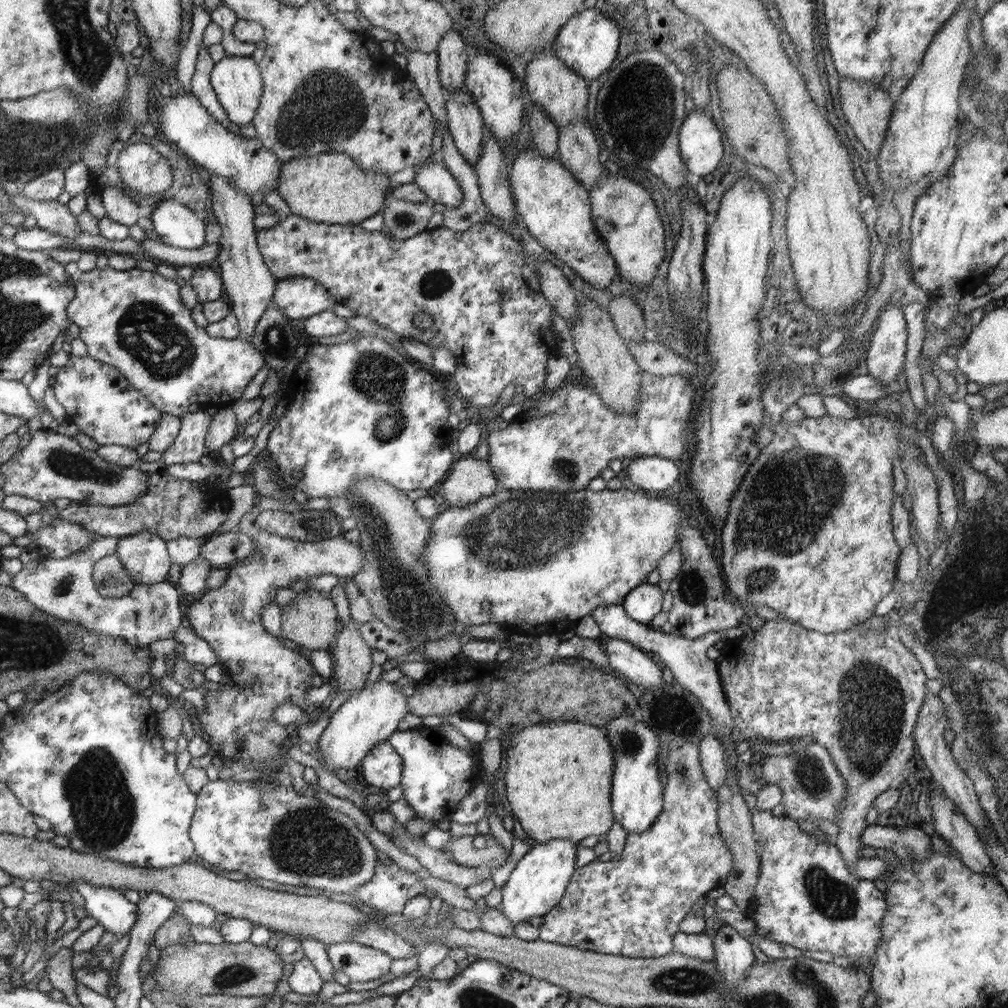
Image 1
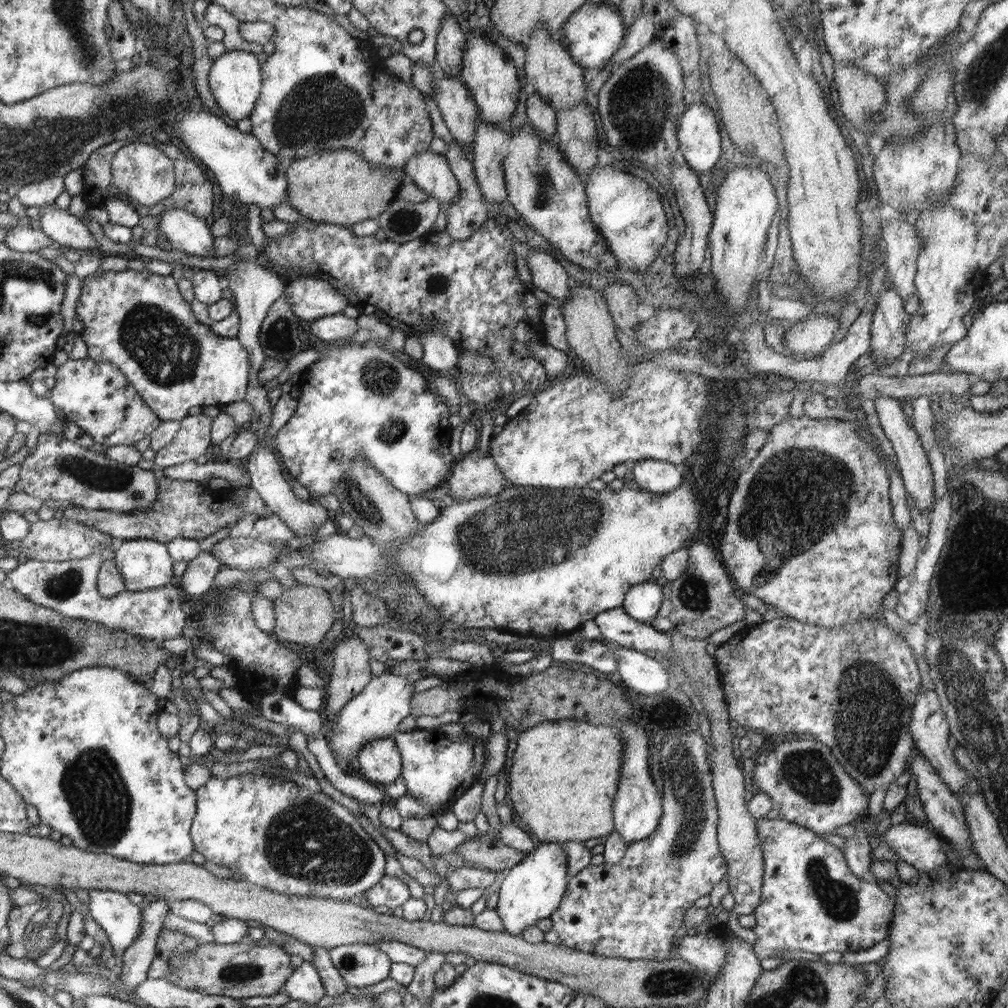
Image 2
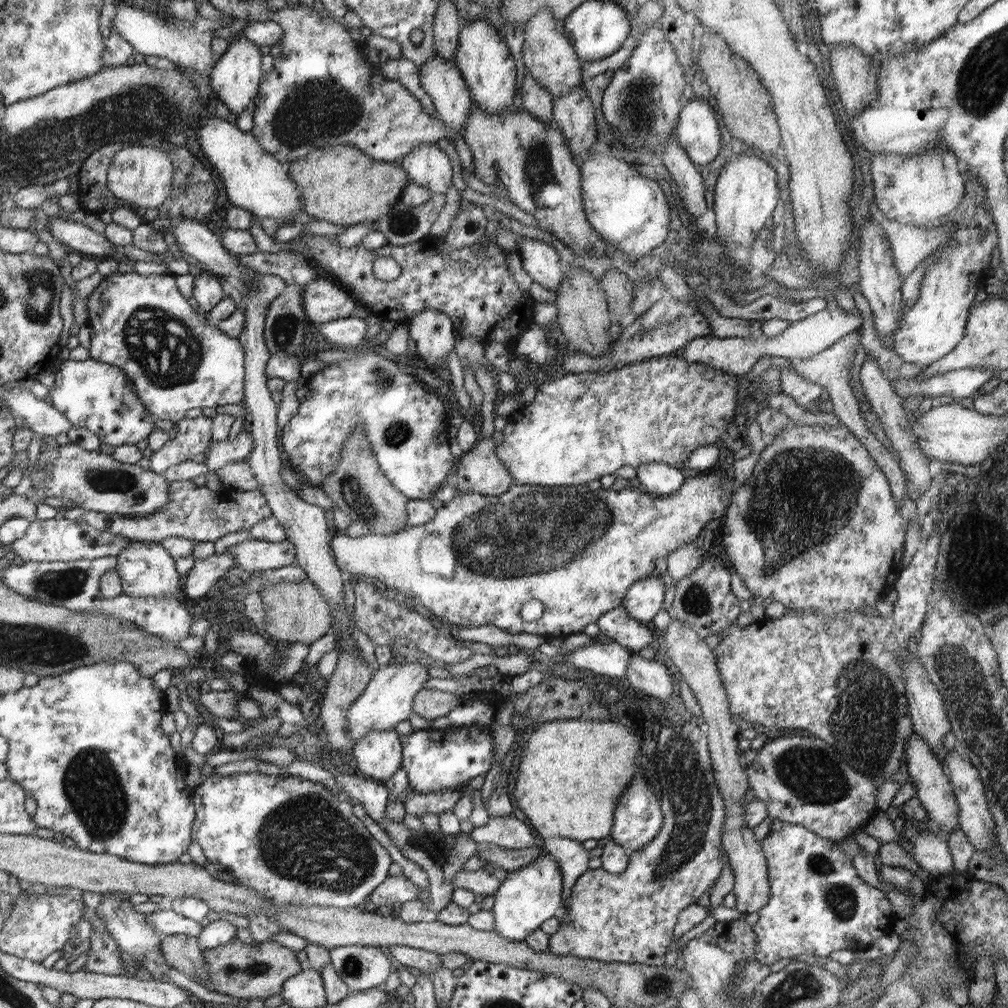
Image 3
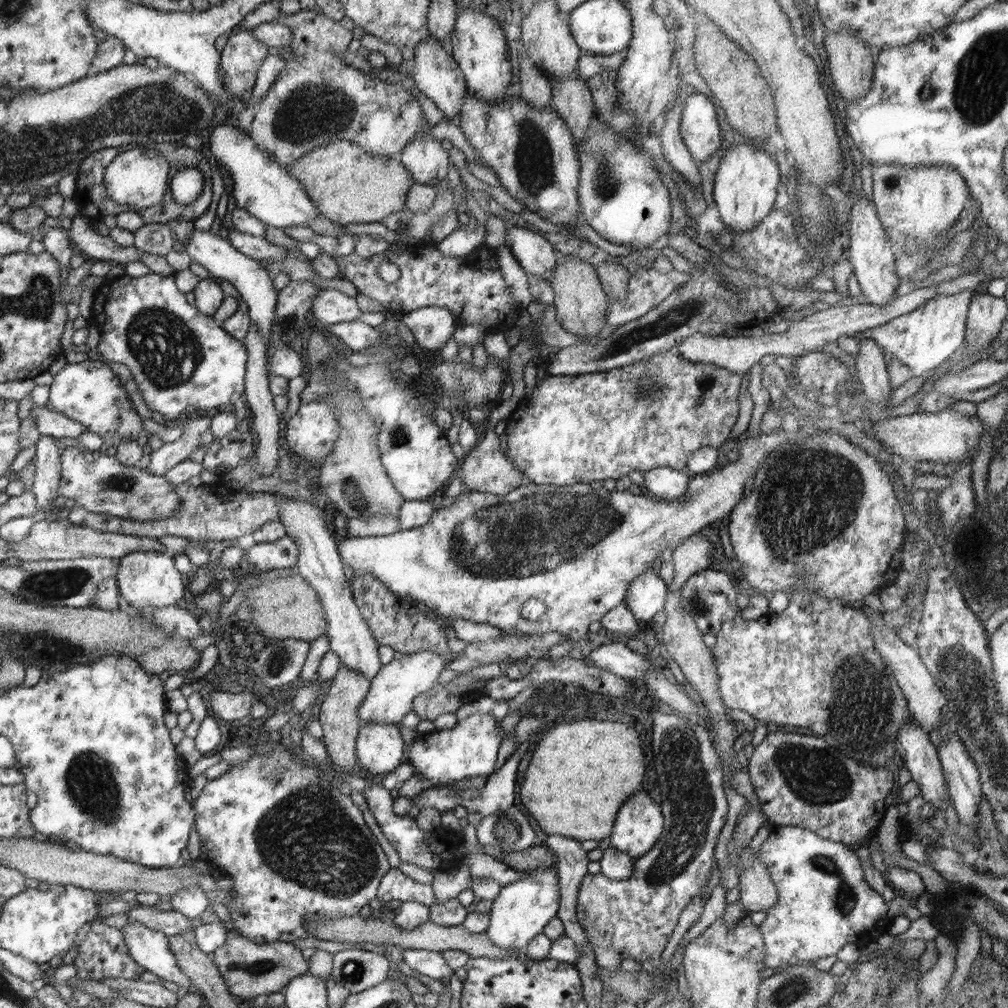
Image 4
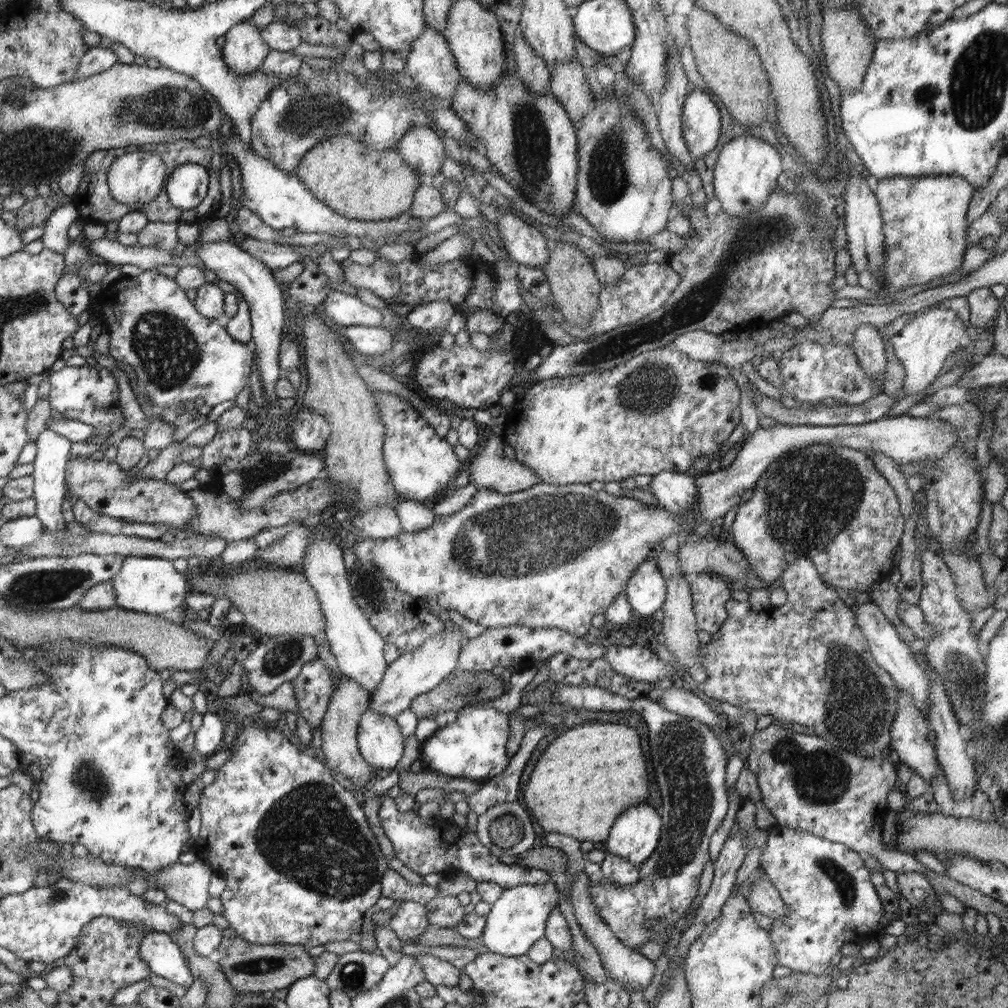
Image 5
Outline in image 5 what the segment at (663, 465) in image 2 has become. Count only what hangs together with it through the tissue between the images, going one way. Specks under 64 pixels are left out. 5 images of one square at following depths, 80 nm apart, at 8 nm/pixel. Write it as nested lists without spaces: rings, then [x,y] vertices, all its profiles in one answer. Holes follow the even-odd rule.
[[[660,472],[654,474],[650,485],[646,488],[648,493],[657,499],[659,506],[668,509],[674,516],[686,516],[696,508],[696,496],[698,496],[698,486],[696,480],[691,473],[676,473],[676,472]]]

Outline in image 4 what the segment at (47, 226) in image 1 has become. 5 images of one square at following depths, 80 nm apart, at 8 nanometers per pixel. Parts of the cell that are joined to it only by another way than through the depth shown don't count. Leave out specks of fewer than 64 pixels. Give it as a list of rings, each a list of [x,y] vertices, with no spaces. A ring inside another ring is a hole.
[[[82,214],[73,218],[70,230],[67,231],[68,240],[87,259],[93,261],[110,262],[120,269],[133,262],[142,262],[144,253],[134,245],[124,247],[116,244],[109,236],[103,236],[92,229],[89,219]]]

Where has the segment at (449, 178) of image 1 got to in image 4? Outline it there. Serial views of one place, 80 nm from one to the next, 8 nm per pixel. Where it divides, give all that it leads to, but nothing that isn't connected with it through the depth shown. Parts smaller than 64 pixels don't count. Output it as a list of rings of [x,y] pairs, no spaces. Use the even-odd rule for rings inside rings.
[[[418,135],[404,152],[398,157],[399,161],[409,169],[416,184],[432,186],[448,174],[448,154],[440,146],[440,141],[430,135]]]

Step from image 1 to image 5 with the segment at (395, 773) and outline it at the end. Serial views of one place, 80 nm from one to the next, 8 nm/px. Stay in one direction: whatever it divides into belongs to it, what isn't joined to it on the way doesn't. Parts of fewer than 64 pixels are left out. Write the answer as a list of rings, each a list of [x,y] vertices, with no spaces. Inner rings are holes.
[[[371,708],[366,709],[361,717],[357,743],[360,745],[362,758],[376,769],[384,768],[384,773],[390,773],[390,768],[394,768],[402,758],[402,732],[396,719],[376,714]]]

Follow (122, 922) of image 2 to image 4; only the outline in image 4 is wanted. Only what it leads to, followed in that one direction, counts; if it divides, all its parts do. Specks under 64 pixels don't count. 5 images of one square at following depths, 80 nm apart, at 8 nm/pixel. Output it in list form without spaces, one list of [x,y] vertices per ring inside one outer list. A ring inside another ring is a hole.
[[[132,921],[120,930],[125,932],[130,956],[133,956],[148,974],[151,972],[160,977],[163,983],[176,989],[192,989],[192,982],[176,965],[176,957],[170,951],[166,934],[148,928],[138,921]]]

